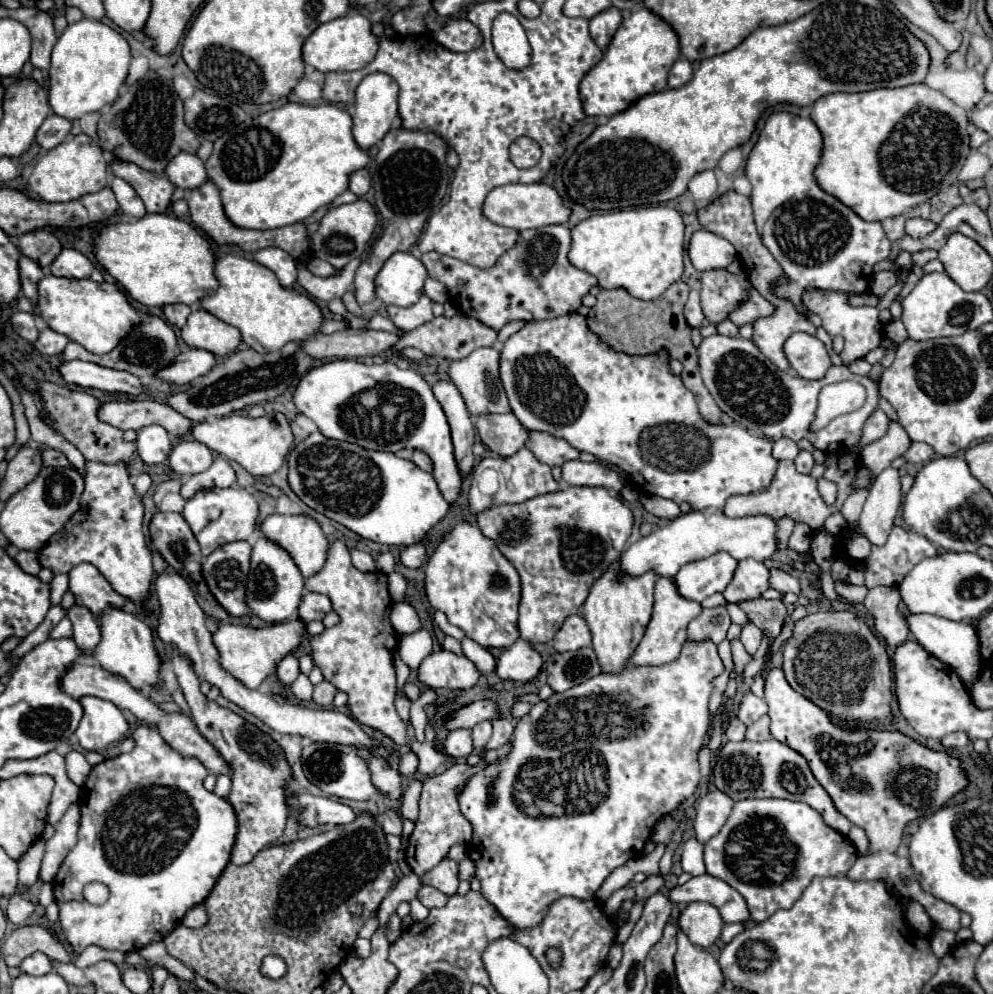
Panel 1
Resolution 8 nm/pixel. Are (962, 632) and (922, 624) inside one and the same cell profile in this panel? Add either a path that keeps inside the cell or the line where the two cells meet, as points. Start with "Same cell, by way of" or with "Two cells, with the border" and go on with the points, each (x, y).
Same cell, by way of (945, 640)

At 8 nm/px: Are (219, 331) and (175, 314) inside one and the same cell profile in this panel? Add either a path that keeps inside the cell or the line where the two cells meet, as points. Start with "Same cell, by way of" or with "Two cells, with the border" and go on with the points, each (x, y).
Two cells, with the border (179, 330), (186, 324), (186, 321), (188, 320), (190, 313), (193, 311), (193, 308)

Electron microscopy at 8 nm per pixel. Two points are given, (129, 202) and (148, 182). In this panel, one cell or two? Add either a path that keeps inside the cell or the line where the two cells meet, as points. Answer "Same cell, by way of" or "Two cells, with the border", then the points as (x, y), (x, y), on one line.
Two cells, with the border (112, 176), (124, 179), (124, 181), (127, 181), (136, 190), (136, 193), (138, 193), (138, 195), (142, 198), (142, 201), (146, 206), (147, 213)

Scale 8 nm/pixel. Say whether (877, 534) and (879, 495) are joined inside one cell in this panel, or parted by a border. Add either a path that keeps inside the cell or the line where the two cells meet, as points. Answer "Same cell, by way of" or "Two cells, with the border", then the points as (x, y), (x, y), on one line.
Same cell, by way of (873, 515)

